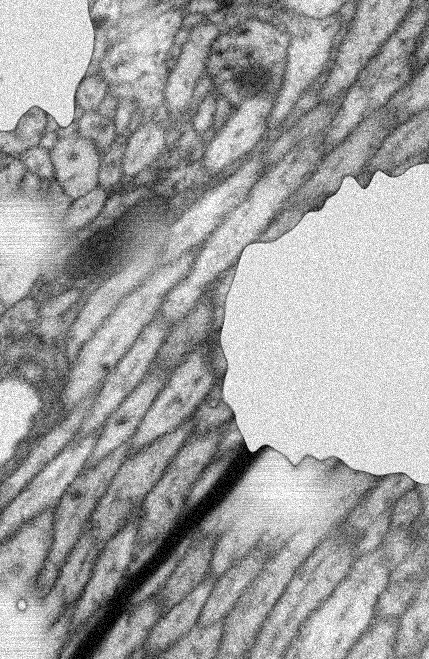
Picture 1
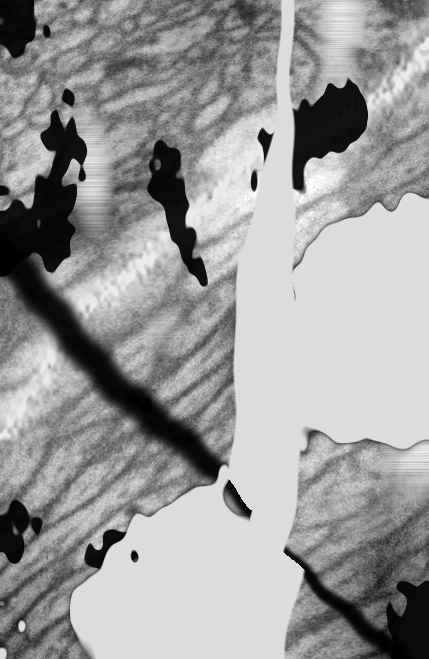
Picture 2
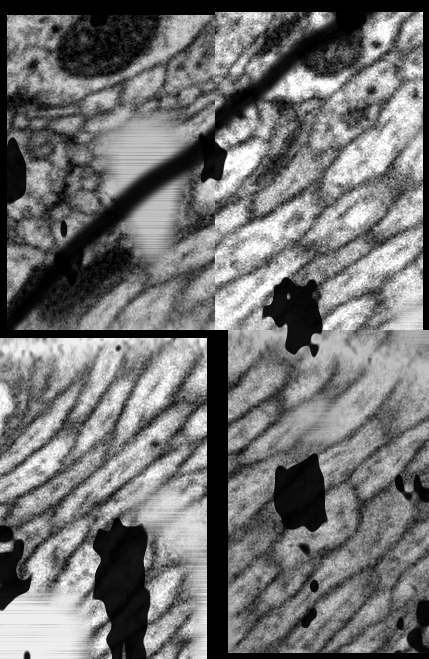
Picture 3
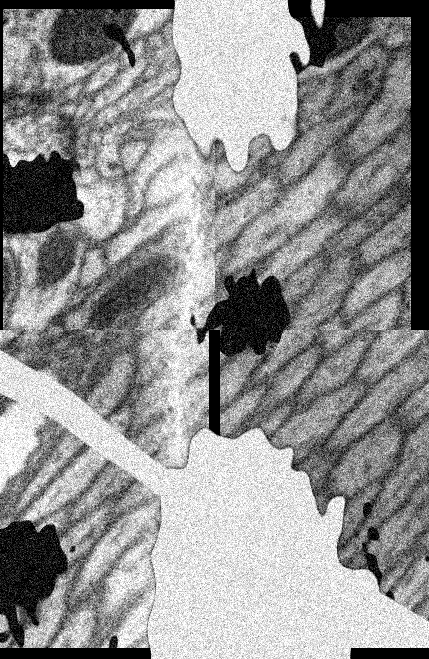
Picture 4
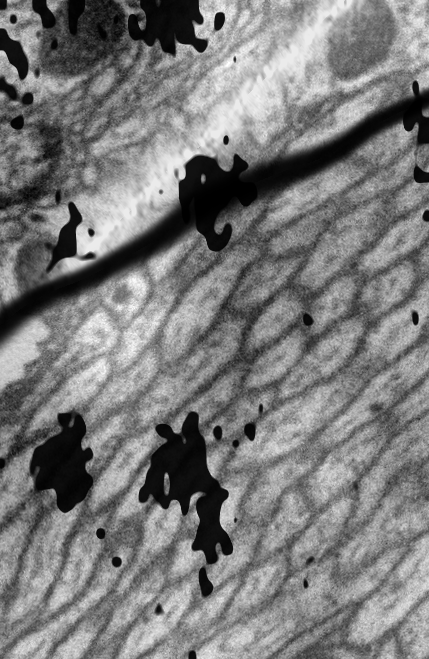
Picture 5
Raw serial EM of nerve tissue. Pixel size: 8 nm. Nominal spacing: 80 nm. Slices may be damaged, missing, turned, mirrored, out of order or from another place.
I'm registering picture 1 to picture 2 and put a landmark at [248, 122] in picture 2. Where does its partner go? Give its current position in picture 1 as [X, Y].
[247, 102]

